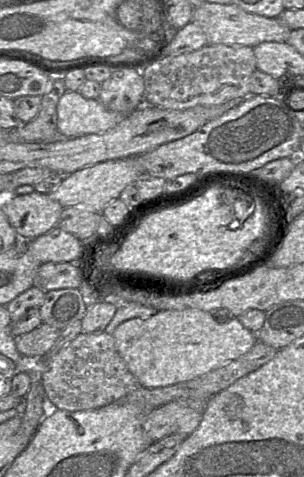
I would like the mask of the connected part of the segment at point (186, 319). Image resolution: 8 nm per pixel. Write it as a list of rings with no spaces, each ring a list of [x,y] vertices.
[[[199,309],[163,310],[148,319],[122,322],[113,333],[117,351],[142,387],[159,388],[186,382],[239,358],[257,342],[257,334],[245,328],[237,317],[219,322],[210,312]]]

